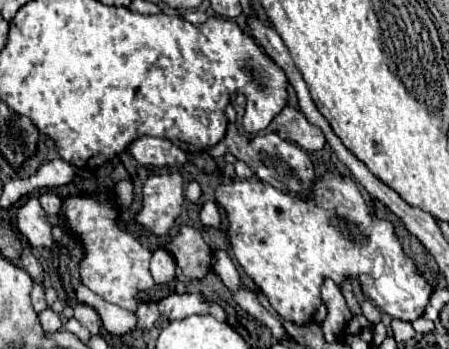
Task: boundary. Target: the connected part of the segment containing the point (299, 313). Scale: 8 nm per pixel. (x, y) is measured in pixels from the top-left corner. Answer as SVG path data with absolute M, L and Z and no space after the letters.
M325 174L317 178L313 200L289 196L269 184L263 184L261 180L233 180L231 184L221 184L215 190L215 198L217 204L223 206L227 212L229 242L237 262L241 264L245 274L251 276L255 284L263 290L275 312L281 314L285 320L291 320L295 324L311 322L313 312L321 302L323 280L331 278L335 284L341 284L341 278L345 278L345 274L357 280L365 296L391 318L415 322L419 316L423 316L433 286L415 270L415 264L403 254L401 242L393 232L393 224L373 216L357 184L351 178L343 178L339 174Z

